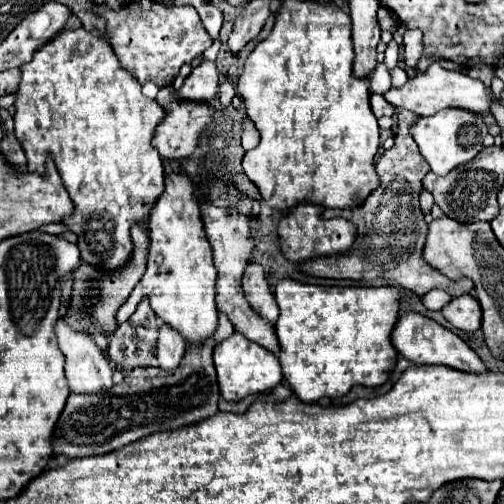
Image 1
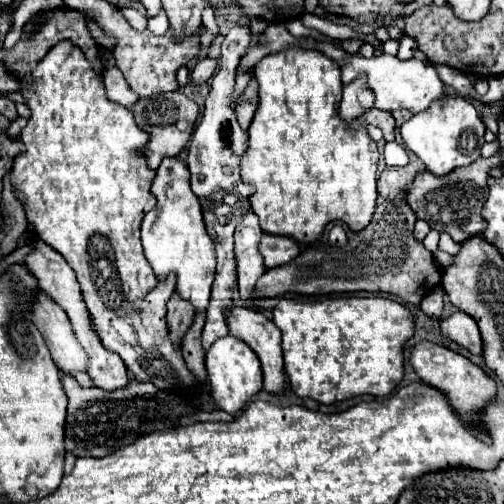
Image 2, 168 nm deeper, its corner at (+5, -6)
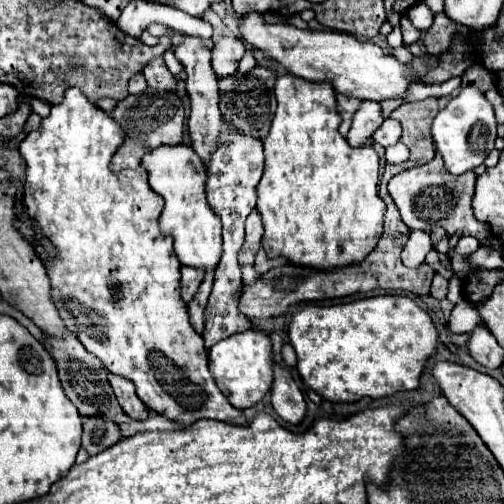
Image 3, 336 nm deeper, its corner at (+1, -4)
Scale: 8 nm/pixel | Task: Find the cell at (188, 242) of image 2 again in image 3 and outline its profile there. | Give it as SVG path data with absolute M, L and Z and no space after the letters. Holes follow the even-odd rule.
M160 146L150 154L142 156L140 166L148 172L150 188L160 194L166 202L160 216L162 234L174 238L174 250L182 264L198 268L202 272L212 272L222 256L222 222L210 210L206 202L206 166L194 154L192 146Z

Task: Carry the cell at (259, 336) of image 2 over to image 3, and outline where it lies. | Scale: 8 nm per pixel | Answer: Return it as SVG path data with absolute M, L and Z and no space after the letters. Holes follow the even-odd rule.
M276 366L274 374L274 386L272 386L272 406L276 414L286 420L288 424L300 424L306 416L306 402L298 388L298 384L292 380L292 376Z

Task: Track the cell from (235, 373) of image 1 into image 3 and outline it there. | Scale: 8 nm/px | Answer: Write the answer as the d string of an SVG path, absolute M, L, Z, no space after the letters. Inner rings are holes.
M258 328L232 334L230 338L220 340L208 350L208 366L214 374L214 382L220 386L220 392L228 398L232 406L236 406L238 410L252 408L266 396L266 392L270 392L274 382L272 342L268 334Z

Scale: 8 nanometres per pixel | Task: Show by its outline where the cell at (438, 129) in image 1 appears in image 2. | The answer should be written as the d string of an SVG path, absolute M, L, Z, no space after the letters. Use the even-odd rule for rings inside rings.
M446 96L444 100L432 104L426 112L412 116L400 126L404 144L426 164L426 170L434 176L446 176L454 168L466 166L480 158L484 130L484 122L476 108L470 104L470 100L460 96Z

